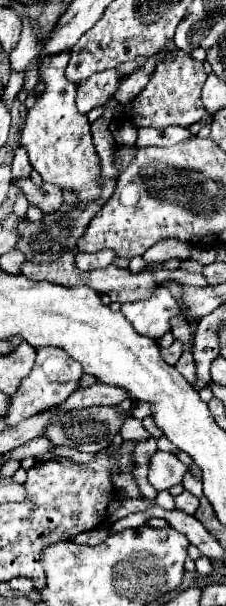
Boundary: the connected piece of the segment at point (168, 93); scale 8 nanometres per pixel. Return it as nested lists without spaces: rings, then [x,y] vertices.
[[[167,43],[159,55],[163,59],[157,63],[147,87],[133,99],[131,103],[131,125],[135,129],[139,127],[189,127],[191,123],[201,121],[207,115],[207,109],[201,103],[201,87],[207,79],[207,73],[203,71],[203,63],[195,61],[189,53],[179,51],[173,47],[175,43]]]

